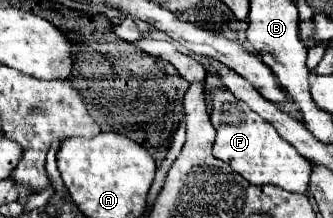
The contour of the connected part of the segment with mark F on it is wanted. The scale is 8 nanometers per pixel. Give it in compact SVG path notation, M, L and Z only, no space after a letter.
M227 89L211 91L211 125L217 131L213 145L213 155L231 165L241 177L253 185L277 185L285 191L307 193L307 183L311 175L311 163L289 145L271 123L263 121L255 111L251 111L241 99L237 99Z

